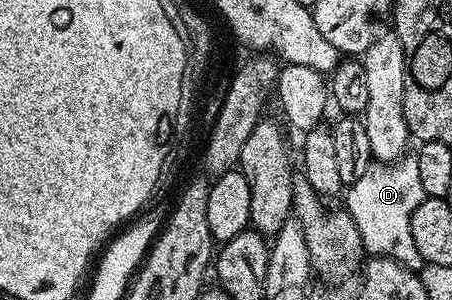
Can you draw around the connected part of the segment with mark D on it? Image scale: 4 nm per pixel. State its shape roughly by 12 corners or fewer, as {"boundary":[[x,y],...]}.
{"boundary":[[416,155],[346,189],[366,255],[425,263],[410,217],[426,197]]}

